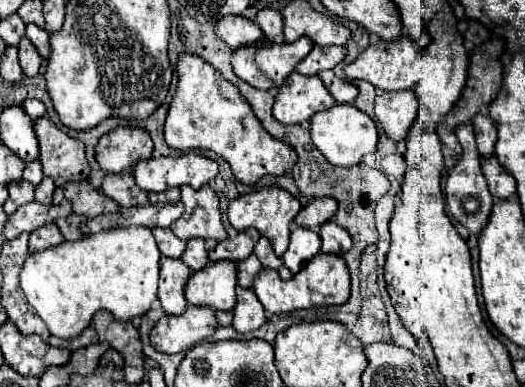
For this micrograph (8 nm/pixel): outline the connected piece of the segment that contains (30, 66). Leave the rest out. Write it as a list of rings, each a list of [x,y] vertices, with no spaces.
[[[23,37],[19,43],[19,63],[21,63],[21,69],[27,77],[37,75],[39,65],[41,65],[41,55],[37,53],[37,49],[33,47],[33,43],[27,37]]]

